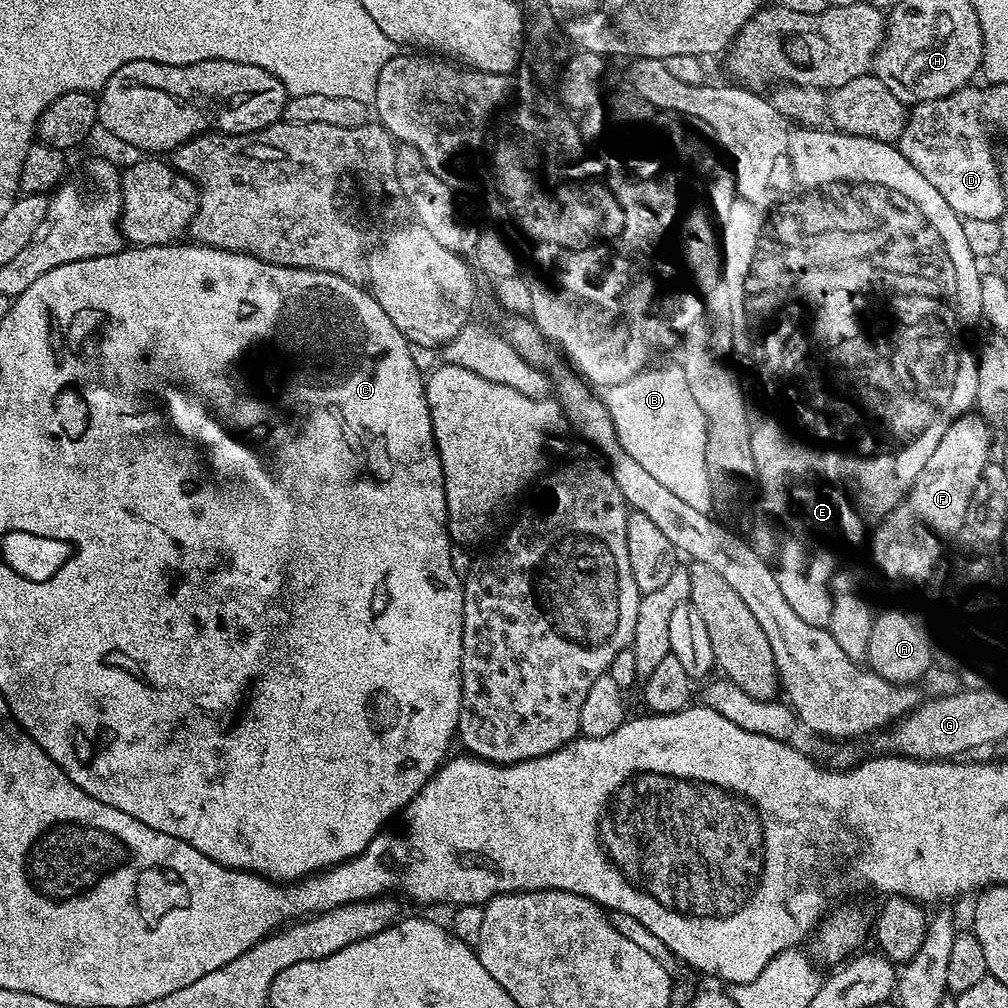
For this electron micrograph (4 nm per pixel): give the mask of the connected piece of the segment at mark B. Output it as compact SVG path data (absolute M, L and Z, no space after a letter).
M679 363L669 368L649 367L634 378L626 378L626 382L618 382L618 386L603 389L602 399L606 410L610 410L610 418L614 422L614 430L630 458L636 459L649 474L654 474L662 486L674 490L678 498L684 499L689 506L697 510L711 513L714 489L712 479L706 466L706 446L708 445L708 423L706 414L698 407L694 394L690 394L690 386L686 386L686 370Z

